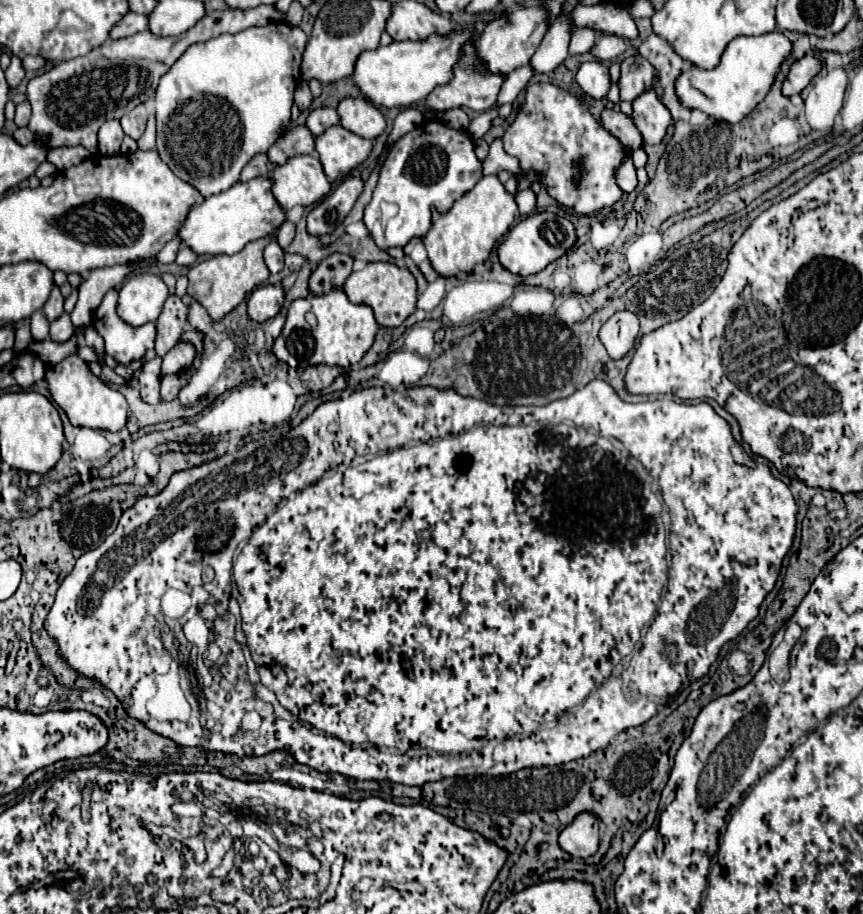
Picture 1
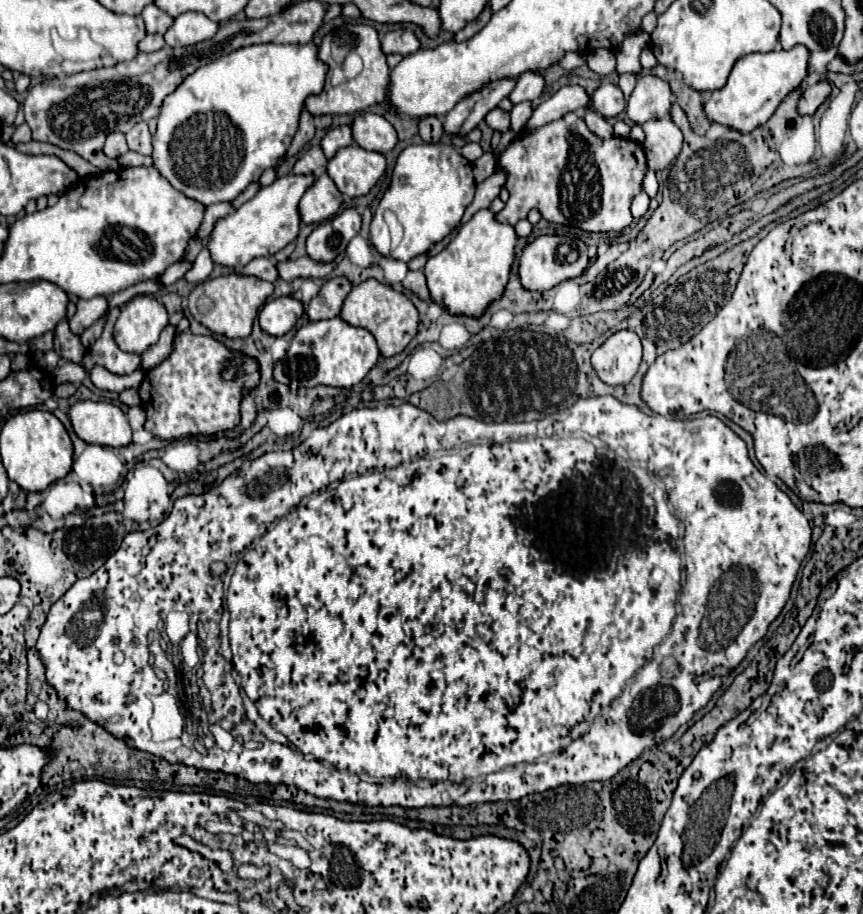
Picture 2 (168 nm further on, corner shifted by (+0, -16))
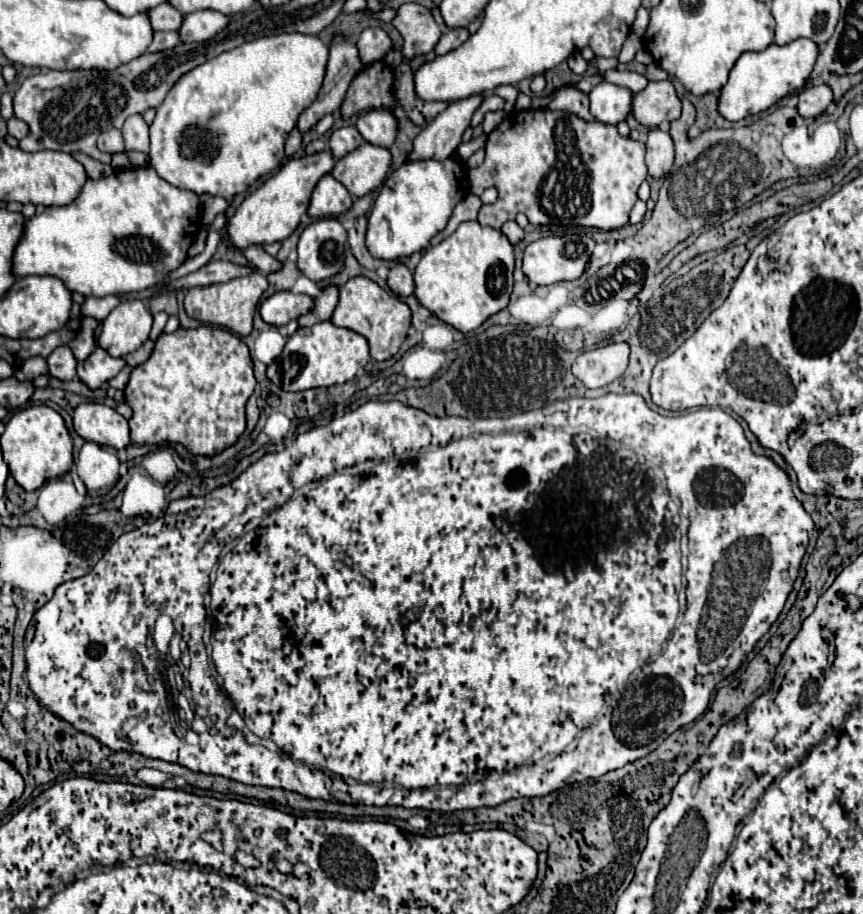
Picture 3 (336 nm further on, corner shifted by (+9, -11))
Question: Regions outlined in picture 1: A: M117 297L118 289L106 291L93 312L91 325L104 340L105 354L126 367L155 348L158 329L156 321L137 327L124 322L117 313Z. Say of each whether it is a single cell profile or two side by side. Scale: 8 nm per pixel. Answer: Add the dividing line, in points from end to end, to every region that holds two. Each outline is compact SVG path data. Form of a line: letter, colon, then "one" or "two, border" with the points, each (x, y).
A: one

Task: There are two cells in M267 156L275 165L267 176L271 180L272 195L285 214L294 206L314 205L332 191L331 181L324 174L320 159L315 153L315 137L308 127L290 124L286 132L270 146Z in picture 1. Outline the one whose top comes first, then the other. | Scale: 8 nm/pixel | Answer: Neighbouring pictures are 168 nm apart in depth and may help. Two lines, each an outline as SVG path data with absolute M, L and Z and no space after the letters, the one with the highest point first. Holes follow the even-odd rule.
M290 124L286 132L270 146L267 156L274 165L284 164L288 158L301 155L315 155L315 137L303 125Z
M317 155L288 158L268 174L272 195L285 214L294 206L310 206L322 201L332 191Z

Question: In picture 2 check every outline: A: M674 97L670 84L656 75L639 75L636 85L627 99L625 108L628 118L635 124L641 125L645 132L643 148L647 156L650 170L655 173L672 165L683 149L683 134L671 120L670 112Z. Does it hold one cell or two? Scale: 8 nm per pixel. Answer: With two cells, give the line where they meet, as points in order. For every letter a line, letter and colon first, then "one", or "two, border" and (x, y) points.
A: two, border (669, 117), (652, 119), (641, 125)

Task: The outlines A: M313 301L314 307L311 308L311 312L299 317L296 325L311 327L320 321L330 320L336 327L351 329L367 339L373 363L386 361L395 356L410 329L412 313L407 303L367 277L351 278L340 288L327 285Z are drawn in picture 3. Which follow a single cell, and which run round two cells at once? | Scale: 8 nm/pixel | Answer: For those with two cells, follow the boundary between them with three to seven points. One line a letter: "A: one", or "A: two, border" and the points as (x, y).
A: two, border (338, 288), (336, 305), (332, 310), (330, 319)

